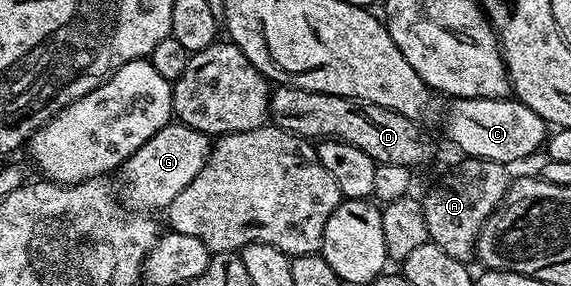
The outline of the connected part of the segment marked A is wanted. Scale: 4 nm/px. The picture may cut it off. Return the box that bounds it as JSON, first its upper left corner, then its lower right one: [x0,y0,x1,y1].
[421,158,512,262]

